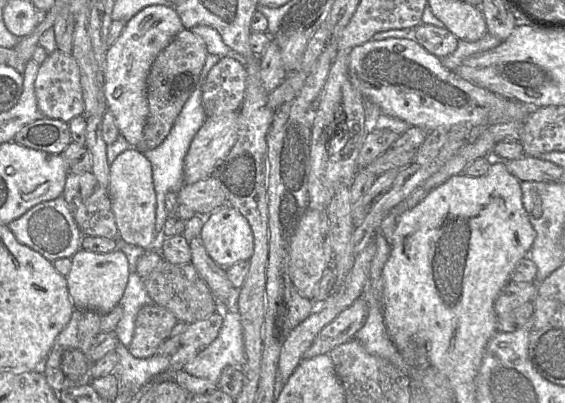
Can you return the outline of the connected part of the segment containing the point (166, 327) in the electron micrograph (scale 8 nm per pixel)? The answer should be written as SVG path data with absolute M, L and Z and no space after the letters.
M151 303L143 306L136 317L129 353L135 358L148 358L170 336L177 319L167 309Z

